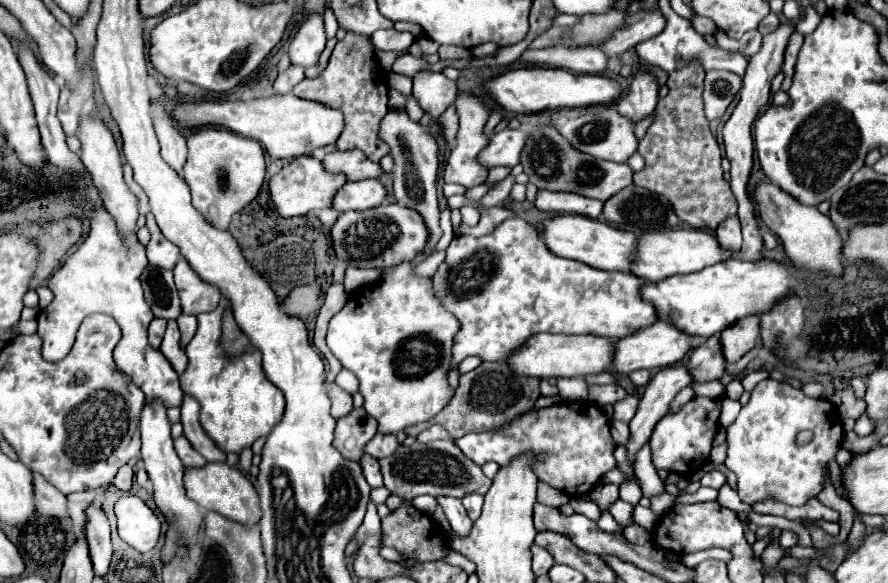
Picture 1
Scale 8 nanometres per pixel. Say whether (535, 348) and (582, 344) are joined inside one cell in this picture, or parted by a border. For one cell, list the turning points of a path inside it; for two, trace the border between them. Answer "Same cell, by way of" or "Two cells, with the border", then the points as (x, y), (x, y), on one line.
Same cell, by way of (575, 348)

